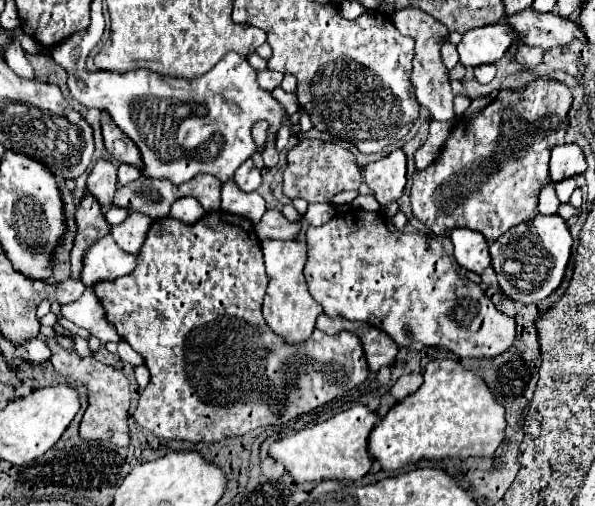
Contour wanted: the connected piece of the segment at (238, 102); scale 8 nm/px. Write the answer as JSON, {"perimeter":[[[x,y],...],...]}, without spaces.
{"perimeter":[[[228,53],[222,61],[218,61],[206,75],[198,79],[178,79],[178,77],[162,77],[158,73],[150,73],[148,69],[134,69],[126,73],[114,71],[86,71],[84,67],[68,75],[68,89],[72,97],[84,107],[94,107],[110,113],[114,123],[138,145],[144,161],[142,173],[154,179],[164,177],[182,177],[182,155],[190,155],[190,179],[198,173],[208,173],[220,179],[222,183],[230,181],[234,171],[252,155],[256,149],[250,149],[250,129],[256,121],[266,119],[270,123],[266,133],[264,147],[264,165],[274,167],[278,163],[276,151],[276,133],[282,123],[290,117],[288,111],[272,97],[270,91],[264,91],[256,83],[256,71],[248,65],[246,57],[238,53]]]}

